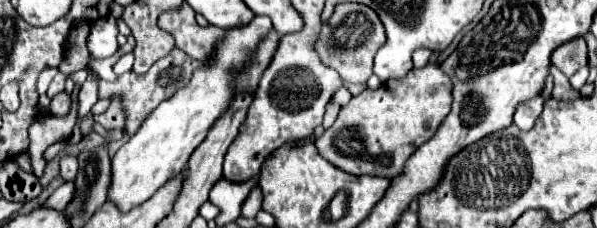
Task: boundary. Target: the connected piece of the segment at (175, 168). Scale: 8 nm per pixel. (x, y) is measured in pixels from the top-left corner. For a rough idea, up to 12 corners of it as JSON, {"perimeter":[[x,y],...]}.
{"perimeter":[[231,30],[111,158],[121,212],[183,172],[235,96],[229,72],[271,30]]}

